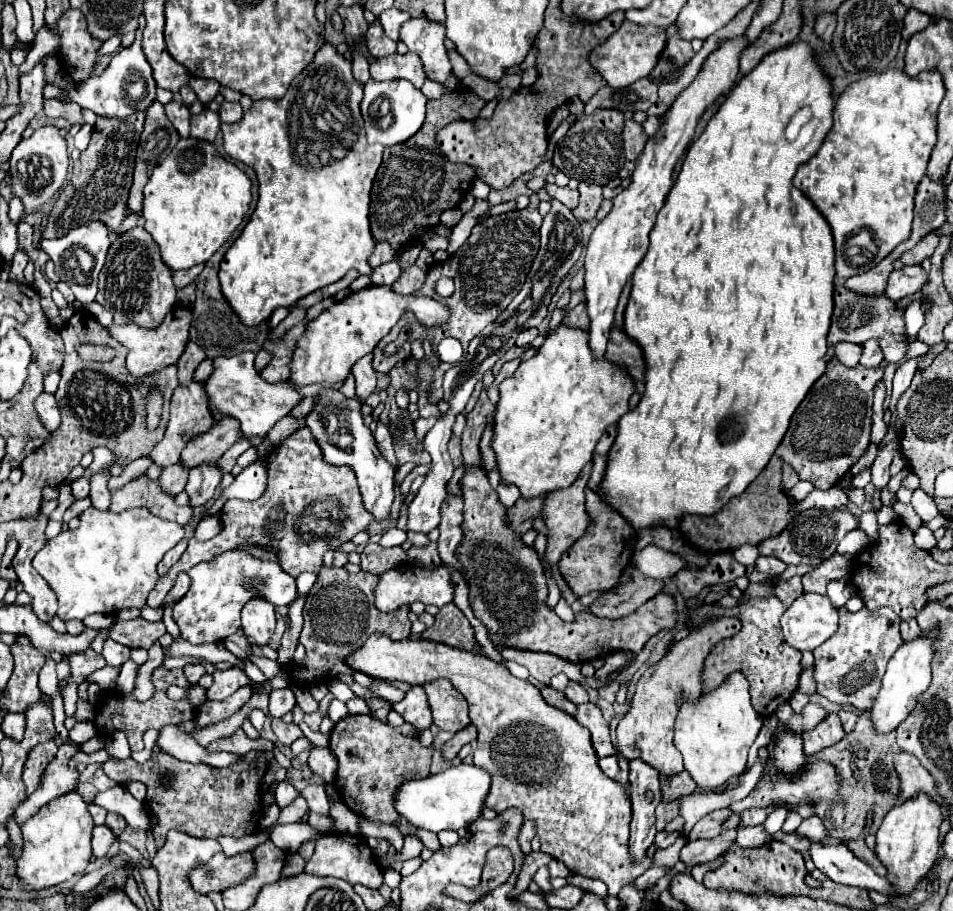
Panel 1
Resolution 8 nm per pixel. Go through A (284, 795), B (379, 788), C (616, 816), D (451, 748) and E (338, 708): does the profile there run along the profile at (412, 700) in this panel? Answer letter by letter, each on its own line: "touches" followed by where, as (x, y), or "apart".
A: apart
B: touches (412, 728)
C: touches (415, 685)
D: apart
E: apart

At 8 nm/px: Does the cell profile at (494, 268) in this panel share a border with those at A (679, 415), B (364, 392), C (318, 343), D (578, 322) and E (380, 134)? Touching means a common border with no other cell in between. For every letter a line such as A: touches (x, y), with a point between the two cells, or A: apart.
A: apart
B: touches (371, 362)
C: touches (438, 323)
D: apart
E: apart

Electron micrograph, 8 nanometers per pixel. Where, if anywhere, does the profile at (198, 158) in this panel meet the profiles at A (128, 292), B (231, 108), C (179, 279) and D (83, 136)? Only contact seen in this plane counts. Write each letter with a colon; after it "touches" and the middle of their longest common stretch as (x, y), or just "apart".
A: touches (158, 248)
B: apart
C: touches (190, 268)
D: apart

